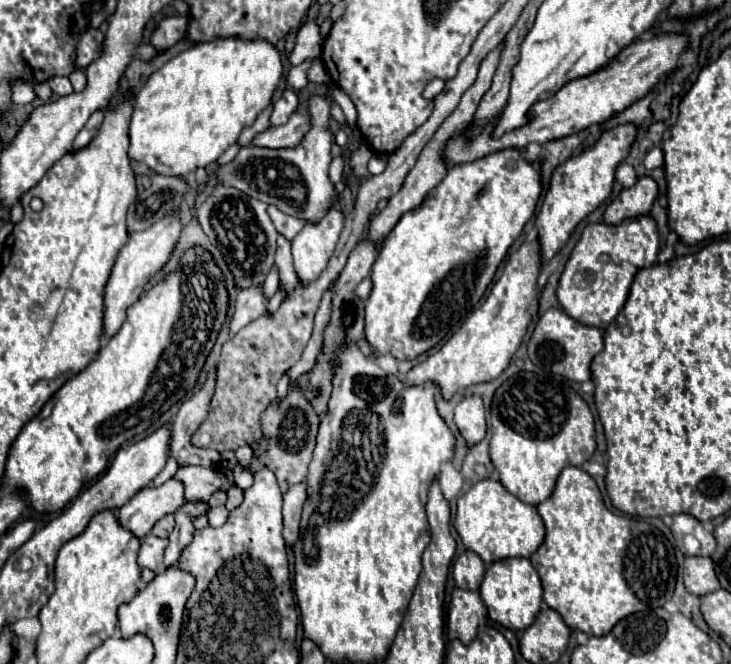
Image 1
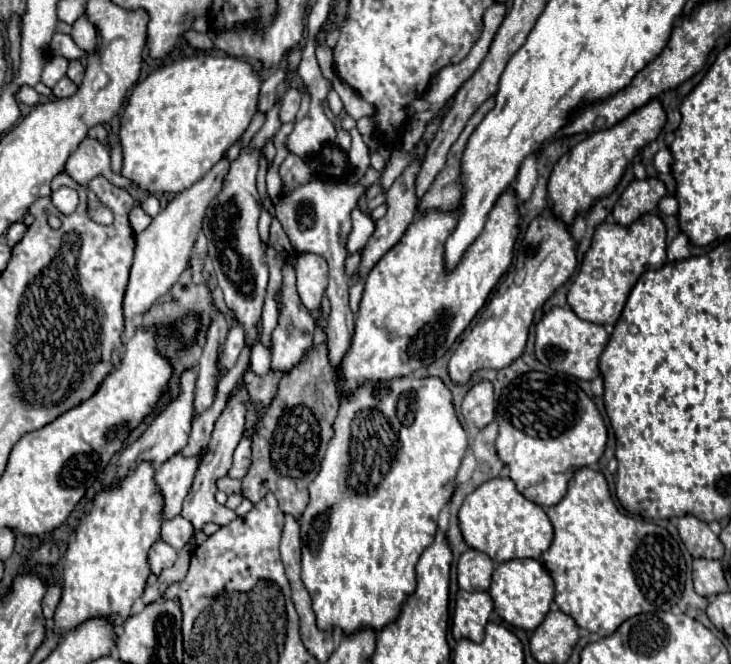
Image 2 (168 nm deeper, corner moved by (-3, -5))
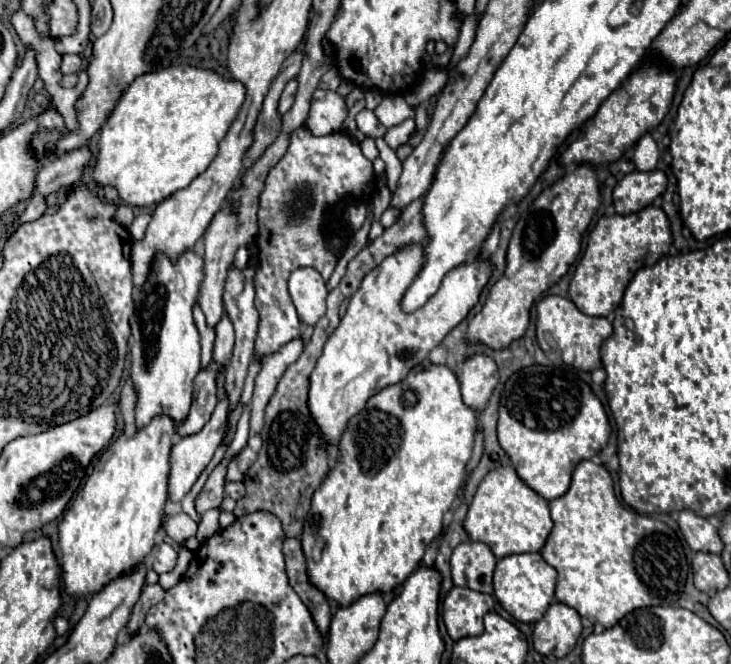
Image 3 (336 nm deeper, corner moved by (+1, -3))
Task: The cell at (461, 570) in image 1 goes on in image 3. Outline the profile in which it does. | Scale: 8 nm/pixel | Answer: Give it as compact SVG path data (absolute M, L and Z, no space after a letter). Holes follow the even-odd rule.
M464 541L454 547L450 557L452 581L458 587L476 589L480 593L492 593L492 573L496 557L488 545L480 541Z

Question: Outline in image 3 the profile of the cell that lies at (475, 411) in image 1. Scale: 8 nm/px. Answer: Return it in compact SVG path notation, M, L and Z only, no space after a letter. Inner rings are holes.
M490 355L468 357L458 371L458 379L460 379L464 403L480 411L488 403L494 387L500 381L498 365Z

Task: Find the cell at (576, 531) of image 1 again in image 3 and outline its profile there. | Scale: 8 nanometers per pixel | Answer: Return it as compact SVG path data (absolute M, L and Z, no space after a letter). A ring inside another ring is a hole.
M580 461L570 489L550 501L554 527L542 557L558 571L556 599L602 627L614 627L626 613L650 605L676 605L688 577L678 535L662 521L622 507L604 465Z

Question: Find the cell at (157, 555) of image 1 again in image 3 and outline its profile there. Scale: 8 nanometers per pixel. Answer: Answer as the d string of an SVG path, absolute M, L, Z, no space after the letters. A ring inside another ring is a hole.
M162 543L162 545L158 547L156 557L152 559L152 569L154 569L158 575L160 575L160 573L168 573L168 571L174 569L176 561L178 561L178 553L176 553L176 549L172 549L170 545Z

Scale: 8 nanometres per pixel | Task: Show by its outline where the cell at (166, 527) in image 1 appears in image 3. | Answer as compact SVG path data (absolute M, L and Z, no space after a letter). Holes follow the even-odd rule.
M178 513L174 517L164 517L164 527L166 527L166 533L176 541L176 543L184 543L188 537L194 537L196 535L196 529L198 529L198 523L188 517L186 513Z

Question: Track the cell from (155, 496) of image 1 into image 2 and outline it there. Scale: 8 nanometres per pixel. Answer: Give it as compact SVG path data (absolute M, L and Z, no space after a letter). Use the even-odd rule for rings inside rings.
M178 453L156 469L154 481L160 493L164 495L164 519L174 519L176 515L180 515L182 501L190 491L198 467L198 459L200 455L182 457Z

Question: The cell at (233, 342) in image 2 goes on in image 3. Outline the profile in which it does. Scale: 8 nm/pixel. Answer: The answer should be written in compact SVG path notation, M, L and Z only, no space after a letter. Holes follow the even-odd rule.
M210 363L206 367L206 371L198 373L198 377L194 381L190 413L178 425L180 437L188 437L188 435L198 433L208 423L214 407L216 407L216 365Z

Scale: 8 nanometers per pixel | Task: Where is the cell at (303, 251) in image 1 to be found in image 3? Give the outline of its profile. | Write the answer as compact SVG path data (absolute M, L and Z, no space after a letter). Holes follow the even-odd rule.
M296 269L288 279L288 293L304 325L314 325L326 313L328 289L316 269Z

